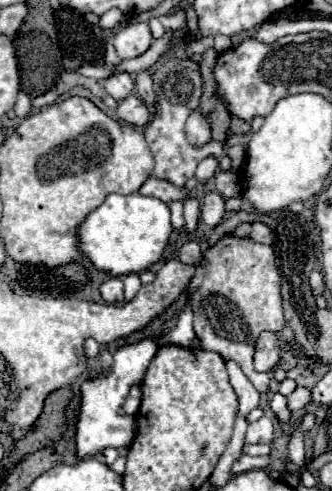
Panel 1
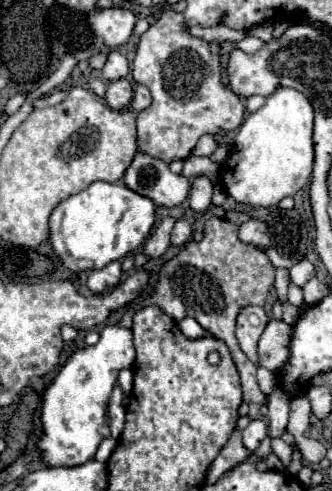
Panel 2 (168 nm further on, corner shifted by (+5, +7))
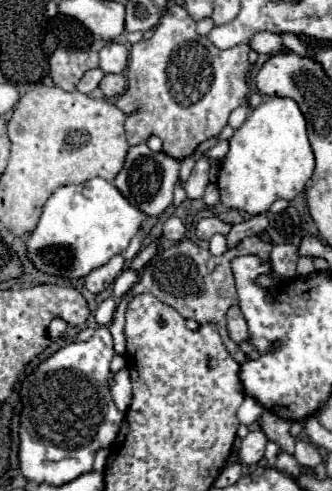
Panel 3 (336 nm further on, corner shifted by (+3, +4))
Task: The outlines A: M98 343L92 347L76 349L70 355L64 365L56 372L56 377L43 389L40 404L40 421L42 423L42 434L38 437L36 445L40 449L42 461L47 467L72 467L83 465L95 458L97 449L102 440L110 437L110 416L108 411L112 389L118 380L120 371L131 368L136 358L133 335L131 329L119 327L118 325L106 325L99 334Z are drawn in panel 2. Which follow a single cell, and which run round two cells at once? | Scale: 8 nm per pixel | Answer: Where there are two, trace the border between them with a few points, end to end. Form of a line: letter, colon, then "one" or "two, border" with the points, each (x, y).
A: one

